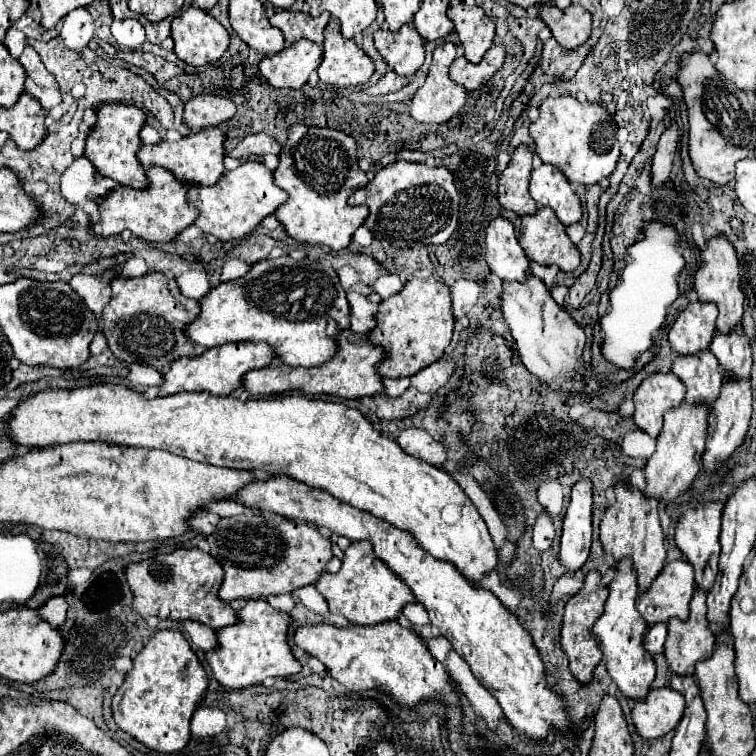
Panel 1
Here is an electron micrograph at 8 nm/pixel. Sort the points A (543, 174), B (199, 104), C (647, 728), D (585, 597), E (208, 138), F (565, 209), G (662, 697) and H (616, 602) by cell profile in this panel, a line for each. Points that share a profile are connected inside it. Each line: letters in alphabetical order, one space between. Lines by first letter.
A F
B
C G
D
E
H

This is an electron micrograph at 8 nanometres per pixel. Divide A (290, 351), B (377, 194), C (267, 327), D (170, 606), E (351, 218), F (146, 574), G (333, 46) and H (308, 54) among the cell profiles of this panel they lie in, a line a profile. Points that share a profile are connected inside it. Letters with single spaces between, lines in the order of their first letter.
A C
B
D F
E
G
H

